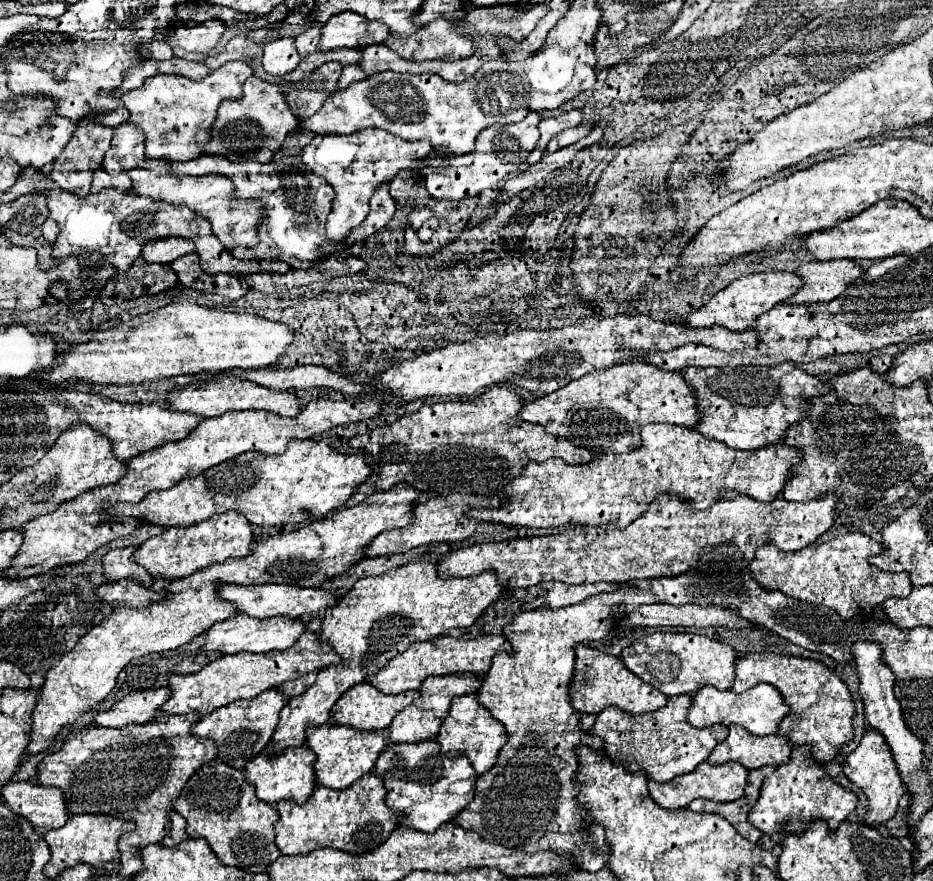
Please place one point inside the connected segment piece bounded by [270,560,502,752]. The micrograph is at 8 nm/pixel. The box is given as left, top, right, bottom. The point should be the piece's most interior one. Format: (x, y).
(380, 617)

